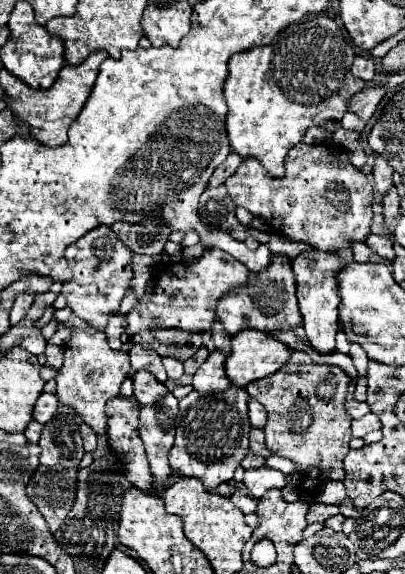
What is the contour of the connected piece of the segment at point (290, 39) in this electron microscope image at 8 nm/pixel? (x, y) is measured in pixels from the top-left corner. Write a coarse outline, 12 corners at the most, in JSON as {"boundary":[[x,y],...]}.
{"boundary":[[329,17],[233,55],[231,151],[273,179],[365,81]]}

